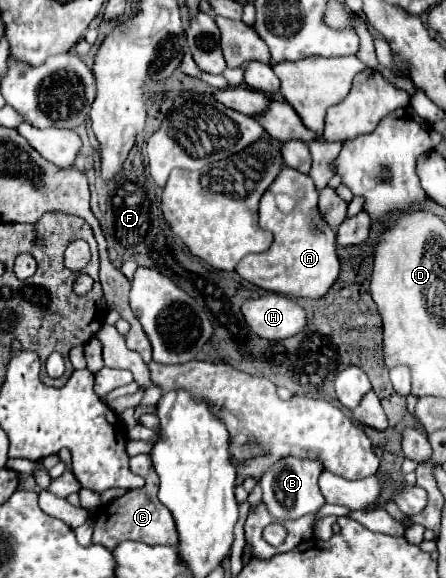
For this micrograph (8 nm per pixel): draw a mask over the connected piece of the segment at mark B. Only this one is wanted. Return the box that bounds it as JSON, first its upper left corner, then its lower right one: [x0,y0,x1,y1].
[259,457,325,521]

